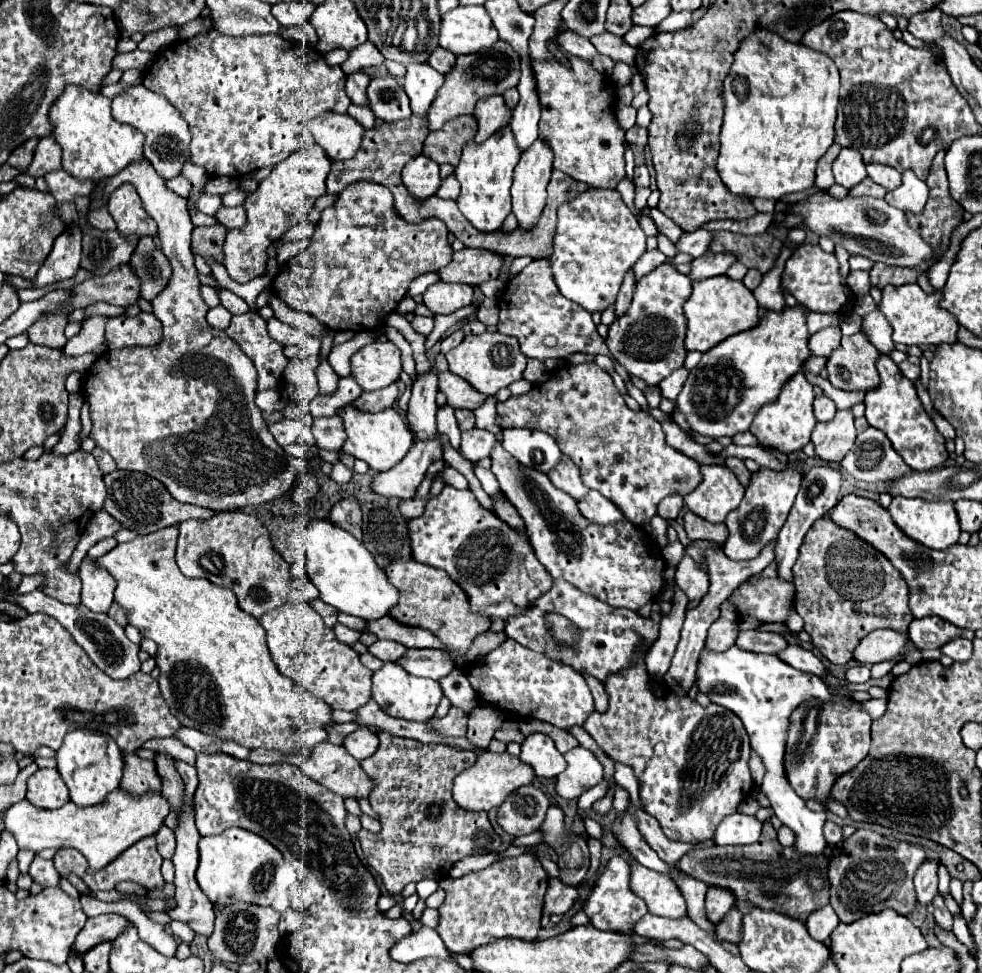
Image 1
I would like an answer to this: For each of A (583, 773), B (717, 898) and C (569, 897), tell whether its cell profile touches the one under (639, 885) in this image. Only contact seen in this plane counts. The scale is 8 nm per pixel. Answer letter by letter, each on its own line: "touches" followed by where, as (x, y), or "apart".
A: apart
B: apart
C: apart

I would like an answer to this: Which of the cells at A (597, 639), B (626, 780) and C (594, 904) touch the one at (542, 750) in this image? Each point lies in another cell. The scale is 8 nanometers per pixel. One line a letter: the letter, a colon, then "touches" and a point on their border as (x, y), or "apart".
A: apart
B: apart
C: apart

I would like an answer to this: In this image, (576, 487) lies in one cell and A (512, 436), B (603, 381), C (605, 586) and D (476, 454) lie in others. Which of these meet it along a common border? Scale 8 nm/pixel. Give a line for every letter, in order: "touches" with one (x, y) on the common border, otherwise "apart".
A: touches (555, 465)
B: touches (578, 469)
C: touches (560, 489)
D: apart

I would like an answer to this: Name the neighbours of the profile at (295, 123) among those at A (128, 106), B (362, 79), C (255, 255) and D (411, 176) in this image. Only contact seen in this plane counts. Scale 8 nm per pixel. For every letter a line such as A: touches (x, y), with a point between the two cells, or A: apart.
A: touches (178, 113)
B: touches (345, 90)
C: touches (286, 158)
D: apart

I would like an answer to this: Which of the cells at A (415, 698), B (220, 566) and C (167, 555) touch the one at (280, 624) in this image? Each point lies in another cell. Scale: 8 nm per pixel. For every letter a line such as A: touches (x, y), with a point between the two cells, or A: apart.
A: touches (371, 685)
B: touches (272, 609)
C: touches (286, 675)

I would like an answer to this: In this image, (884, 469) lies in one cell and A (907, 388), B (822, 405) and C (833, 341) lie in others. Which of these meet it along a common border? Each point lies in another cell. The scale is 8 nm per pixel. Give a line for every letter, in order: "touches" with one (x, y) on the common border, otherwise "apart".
A: touches (892, 445)
B: apart
C: apart

